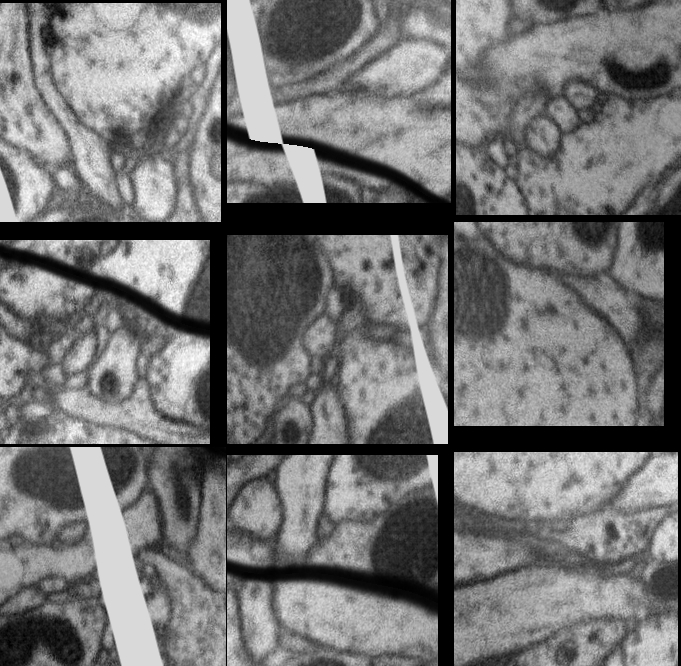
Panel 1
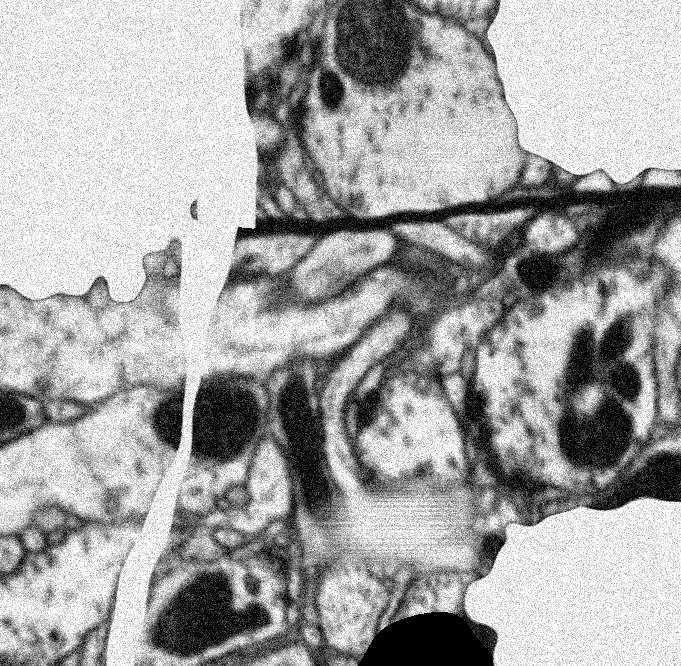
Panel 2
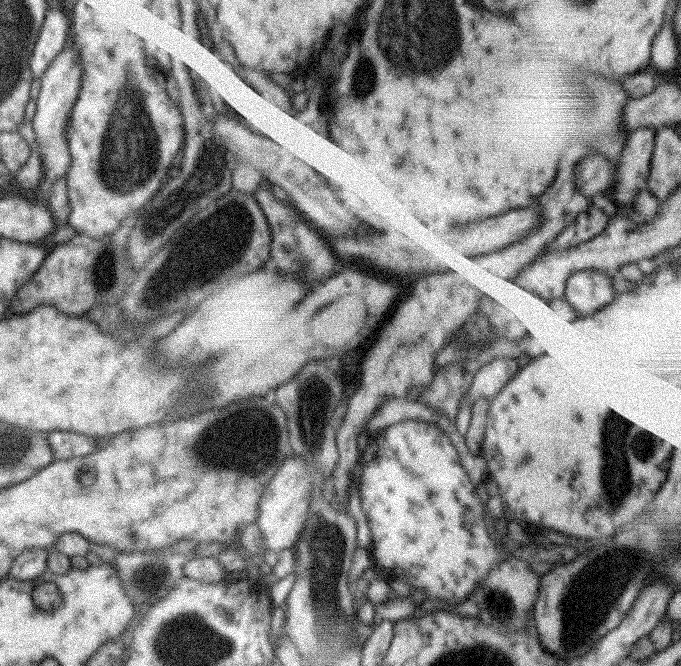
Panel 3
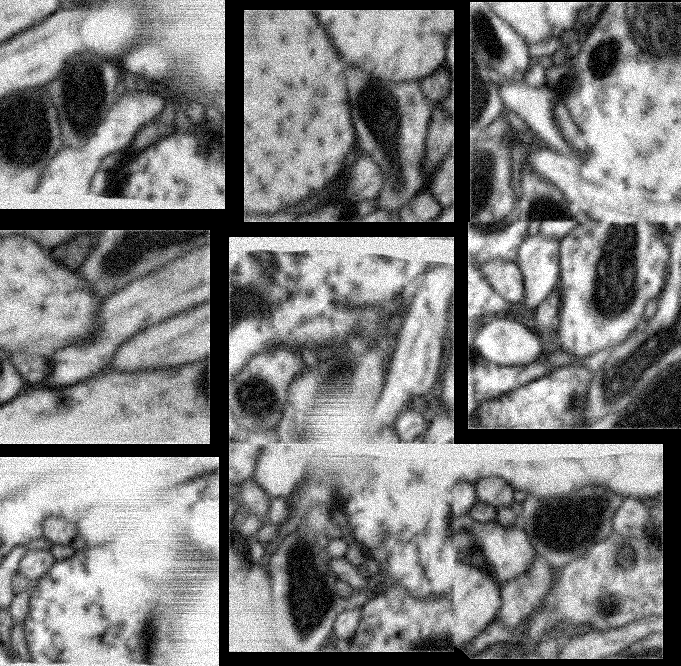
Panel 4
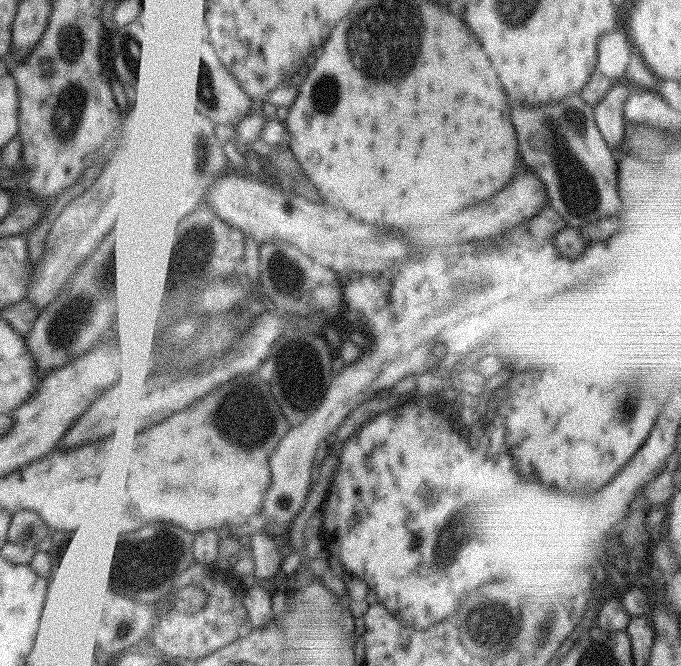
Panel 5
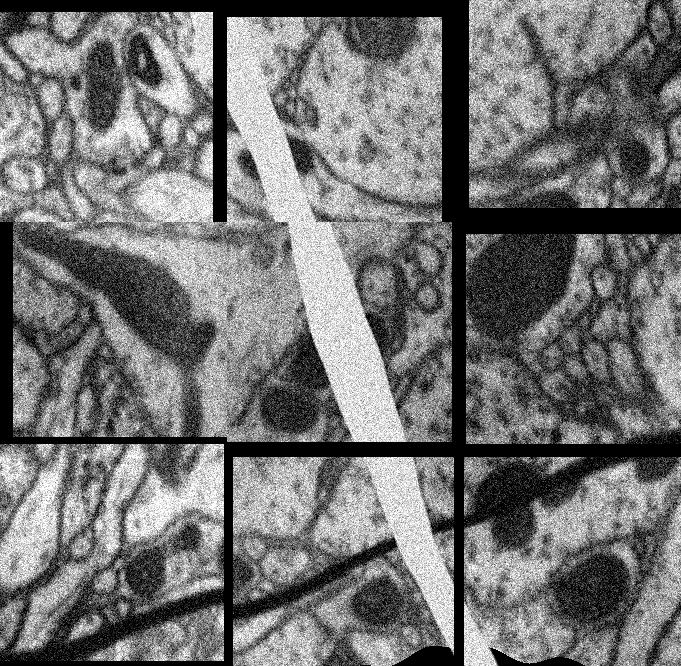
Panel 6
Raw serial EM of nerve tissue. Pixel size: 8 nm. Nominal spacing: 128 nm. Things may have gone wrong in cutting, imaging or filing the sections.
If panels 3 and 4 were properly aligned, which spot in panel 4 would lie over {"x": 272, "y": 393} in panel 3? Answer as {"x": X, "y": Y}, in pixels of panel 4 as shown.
{"x": 43, "y": 92}

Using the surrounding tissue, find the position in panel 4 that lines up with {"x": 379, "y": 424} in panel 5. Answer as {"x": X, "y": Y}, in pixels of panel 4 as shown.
{"x": 152, "y": 146}

